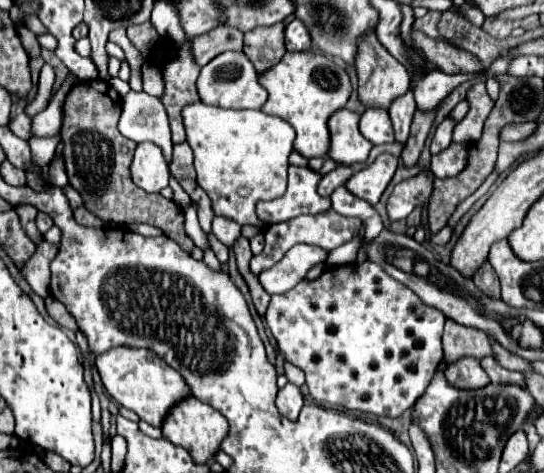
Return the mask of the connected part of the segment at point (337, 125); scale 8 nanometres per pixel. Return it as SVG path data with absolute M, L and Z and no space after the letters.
M339 109L327 119L329 153L327 157L339 165L363 163L369 157L371 143L359 133L359 115L349 109Z

